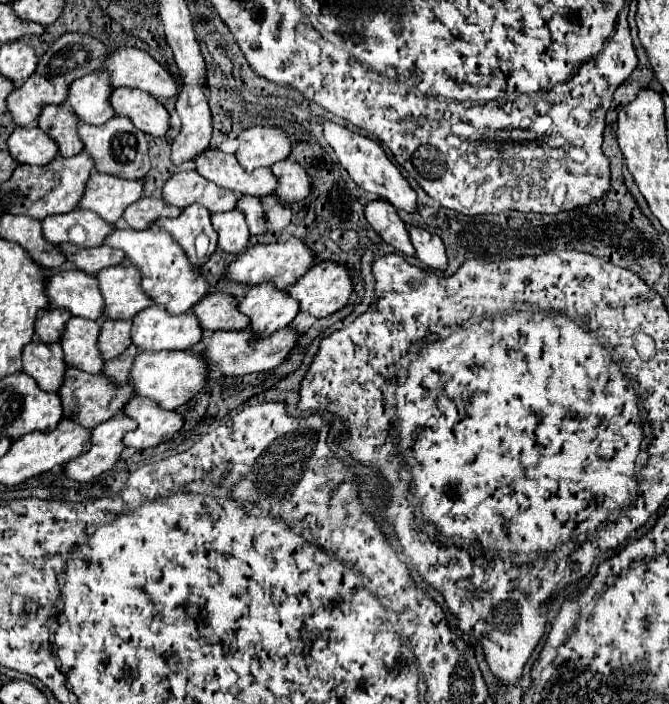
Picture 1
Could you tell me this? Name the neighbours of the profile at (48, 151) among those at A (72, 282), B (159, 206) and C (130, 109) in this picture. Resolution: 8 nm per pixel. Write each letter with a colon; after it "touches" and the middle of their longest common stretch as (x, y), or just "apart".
A: apart
B: apart
C: apart

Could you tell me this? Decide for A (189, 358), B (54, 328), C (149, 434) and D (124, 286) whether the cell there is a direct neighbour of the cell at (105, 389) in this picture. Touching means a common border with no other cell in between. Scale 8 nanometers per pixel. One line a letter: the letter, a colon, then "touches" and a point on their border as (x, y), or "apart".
A: touches (132, 385)
B: apart
C: touches (127, 402)
D: apart

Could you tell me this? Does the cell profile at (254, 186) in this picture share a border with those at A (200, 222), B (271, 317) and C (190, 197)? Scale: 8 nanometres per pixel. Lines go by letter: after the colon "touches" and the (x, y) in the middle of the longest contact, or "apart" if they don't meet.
A: apart
B: apart
C: touches (215, 183)

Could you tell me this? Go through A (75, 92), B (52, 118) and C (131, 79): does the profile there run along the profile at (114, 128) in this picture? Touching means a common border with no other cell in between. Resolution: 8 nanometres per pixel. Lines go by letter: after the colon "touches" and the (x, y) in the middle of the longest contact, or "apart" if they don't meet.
A: touches (98, 124)
B: touches (80, 135)
C: apart

